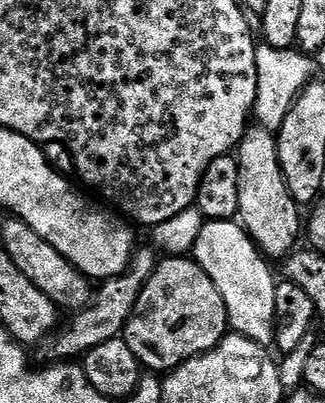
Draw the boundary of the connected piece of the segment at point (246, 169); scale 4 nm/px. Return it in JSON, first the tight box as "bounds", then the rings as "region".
{"bounds":[235,127,303,259],"region":[[[250,127],[246,129],[245,137],[241,140],[235,156],[239,167],[239,211],[237,217],[249,232],[249,238],[254,241],[266,258],[284,259],[298,248],[297,240],[303,237],[303,215],[301,219],[302,210],[291,195],[291,191],[287,191],[287,183],[283,179],[283,171],[277,154],[277,138],[268,129]]]}

